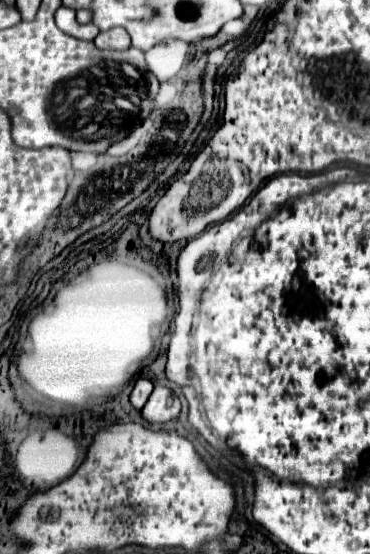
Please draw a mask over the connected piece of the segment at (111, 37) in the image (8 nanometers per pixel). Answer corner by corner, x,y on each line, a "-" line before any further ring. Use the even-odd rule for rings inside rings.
119,26
113,28
113,30
99,32
93,42
101,50
125,50
125,48
131,46
131,40
129,40
127,30
125,28
119,28

